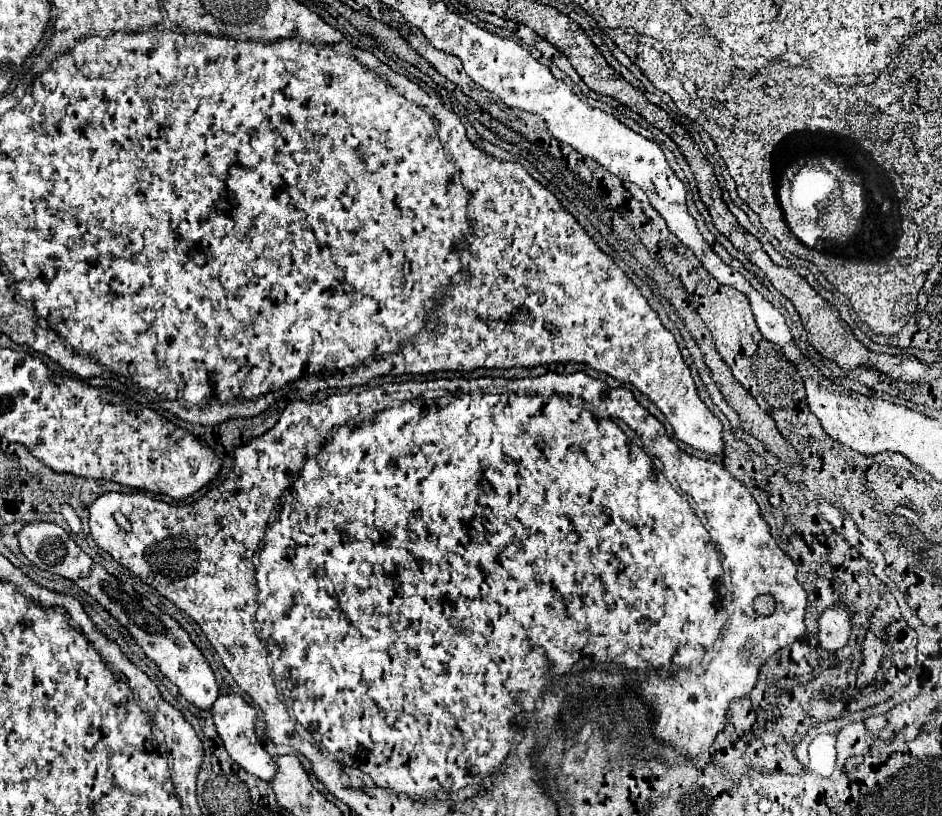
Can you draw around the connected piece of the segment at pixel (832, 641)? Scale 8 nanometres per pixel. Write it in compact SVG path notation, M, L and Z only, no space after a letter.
M836 604L820 616L818 638L822 648L826 648L828 652L836 652L846 644L850 636L850 622L848 622L850 614L852 614L852 608L848 608L846 604Z

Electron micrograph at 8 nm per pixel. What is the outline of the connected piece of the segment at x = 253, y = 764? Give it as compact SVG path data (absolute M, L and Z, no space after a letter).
M222 694L214 702L214 706L212 706L212 718L214 718L214 724L216 724L218 736L222 738L222 742L226 746L226 752L230 754L230 758L234 762L238 762L248 774L254 774L260 780L268 780L268 782L274 780L274 776L278 772L278 764L264 750L262 742L256 736L256 720L258 720L256 710L248 702L244 702L244 698L240 698L240 696Z

